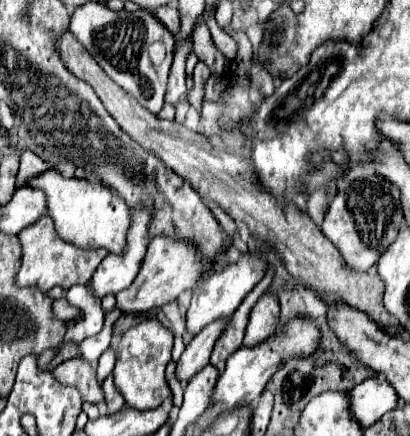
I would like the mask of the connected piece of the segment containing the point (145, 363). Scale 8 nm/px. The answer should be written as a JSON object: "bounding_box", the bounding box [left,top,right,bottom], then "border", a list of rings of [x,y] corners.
{"bounding_box":[114,320,174,410],"border":[[[144,320],[122,334],[120,344],[116,348],[118,362],[114,368],[114,384],[126,398],[128,406],[136,410],[152,410],[158,408],[162,400],[170,396],[165,369],[172,358],[173,346],[174,334],[158,320]]]}

